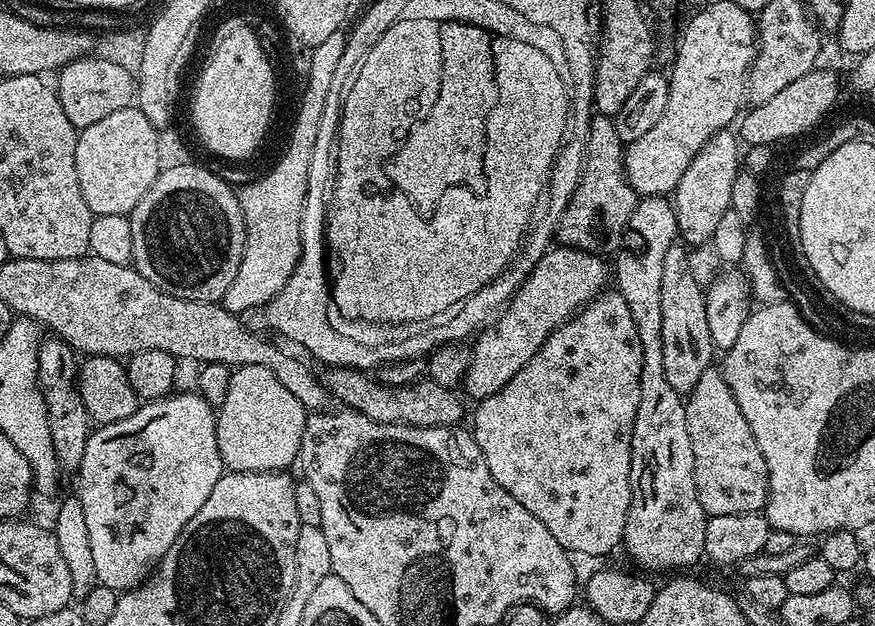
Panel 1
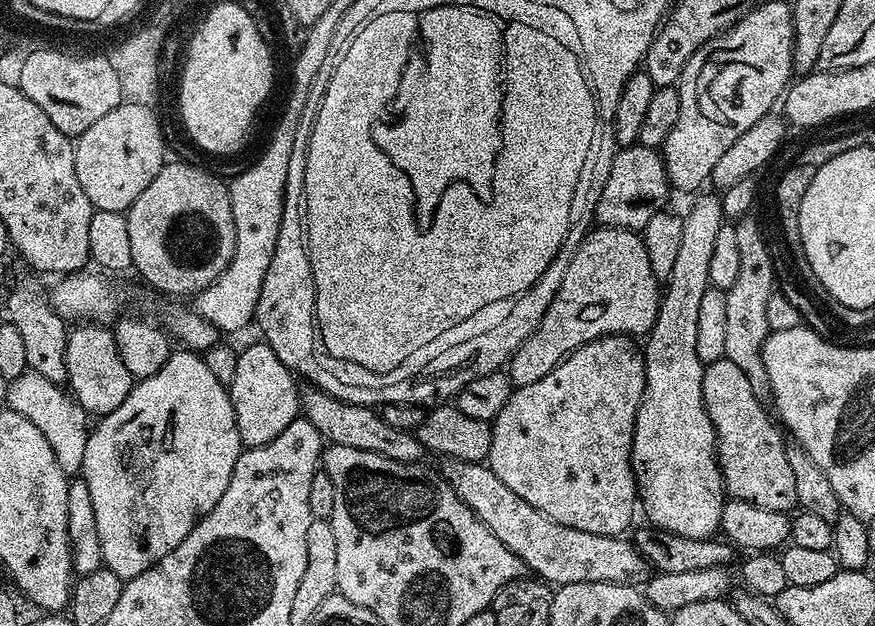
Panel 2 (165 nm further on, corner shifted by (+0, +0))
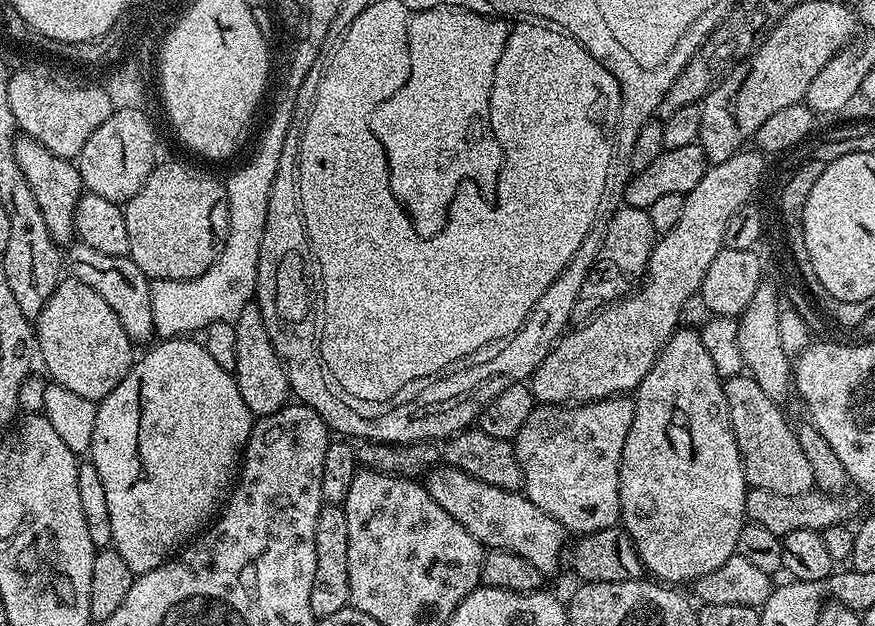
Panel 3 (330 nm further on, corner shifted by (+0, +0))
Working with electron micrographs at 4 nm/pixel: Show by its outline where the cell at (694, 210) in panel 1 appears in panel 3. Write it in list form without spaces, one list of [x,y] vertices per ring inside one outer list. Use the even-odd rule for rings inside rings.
[[[677,327],[672,336],[665,342],[664,348],[658,354],[654,366],[642,378],[642,382],[636,387],[634,393],[634,422],[630,422],[630,434],[626,434],[626,446],[622,450],[620,459],[620,518],[619,523],[624,531],[630,534],[634,546],[640,555],[640,561],[644,564],[644,571],[649,577],[663,582],[668,586],[684,586],[689,582],[700,580],[706,574],[718,570],[726,558],[736,555],[738,546],[738,534],[746,523],[744,511],[746,510],[746,494],[748,483],[744,477],[742,458],[738,450],[736,435],[732,432],[732,424],[728,421],[728,403],[724,397],[724,385],[718,370],[714,370],[714,362],[710,354],[706,354],[706,346],[702,346],[702,338],[694,327]]]

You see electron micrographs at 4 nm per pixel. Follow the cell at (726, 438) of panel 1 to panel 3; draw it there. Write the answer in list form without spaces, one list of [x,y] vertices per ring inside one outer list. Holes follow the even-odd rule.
[[[747,374],[723,381],[728,403],[728,421],[736,435],[738,450],[749,488],[774,490],[774,494],[806,494],[814,488],[814,469],[799,446],[795,427],[784,417],[784,408],[776,404]]]

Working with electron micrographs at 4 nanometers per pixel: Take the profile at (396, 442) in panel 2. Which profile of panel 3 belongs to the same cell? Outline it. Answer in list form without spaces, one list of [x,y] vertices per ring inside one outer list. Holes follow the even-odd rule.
[[[447,466],[433,468],[427,476],[423,477],[422,483],[428,489],[430,498],[434,498],[434,502],[438,502],[438,506],[442,506],[442,510],[446,510],[446,514],[450,514],[450,518],[460,523],[485,549],[510,550],[518,554],[518,558],[526,558],[526,562],[530,562],[530,566],[534,566],[542,574],[548,574],[559,566],[560,555],[563,552],[565,555],[566,552],[566,544],[564,548],[566,530],[554,518],[538,510],[538,506],[534,506],[534,502],[530,502],[530,498],[524,495],[523,491],[507,492],[498,486],[490,486],[490,482],[482,482],[462,470]]]

